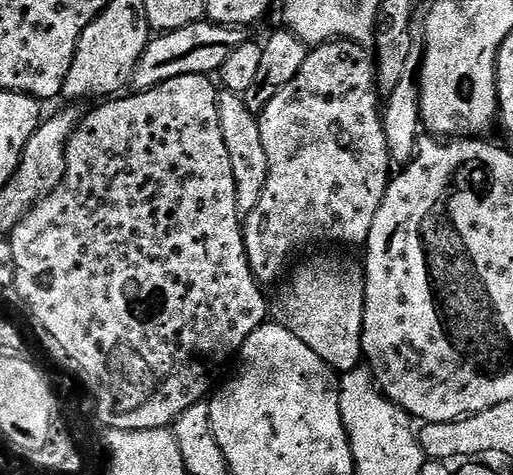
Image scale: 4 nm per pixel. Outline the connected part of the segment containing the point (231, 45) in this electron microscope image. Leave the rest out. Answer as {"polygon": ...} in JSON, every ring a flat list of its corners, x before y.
{"polygon":[[198,22,191,26,183,26,174,32,154,35,143,50,136,70,133,71,132,87,144,90,176,76,186,76,187,74,203,76,220,73,223,62,227,62,227,54,231,54,231,50,246,43,247,36,241,32,244,31,237,26]]}

